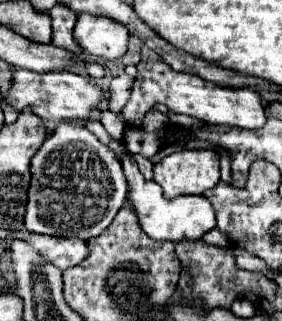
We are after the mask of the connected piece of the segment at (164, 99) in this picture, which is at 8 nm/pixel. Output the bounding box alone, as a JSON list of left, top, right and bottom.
[122,59,266,129]

